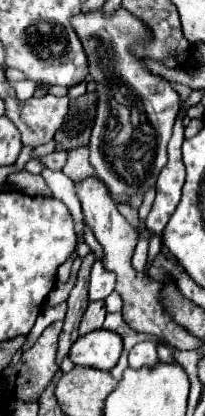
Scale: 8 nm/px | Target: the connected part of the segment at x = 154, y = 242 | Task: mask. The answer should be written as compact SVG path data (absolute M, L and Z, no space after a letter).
M187 108L183 112L177 114L175 120L175 128L173 128L173 136L169 140L169 164L161 170L159 180L157 180L157 198L153 202L153 208L145 220L149 232L153 234L149 240L148 264L161 252L161 238L159 234L163 232L163 228L167 226L169 218L173 216L173 210L177 208L179 200L181 200L181 190L183 190L183 182L185 182L185 166L181 160L181 144L183 144L183 118L187 116Z

